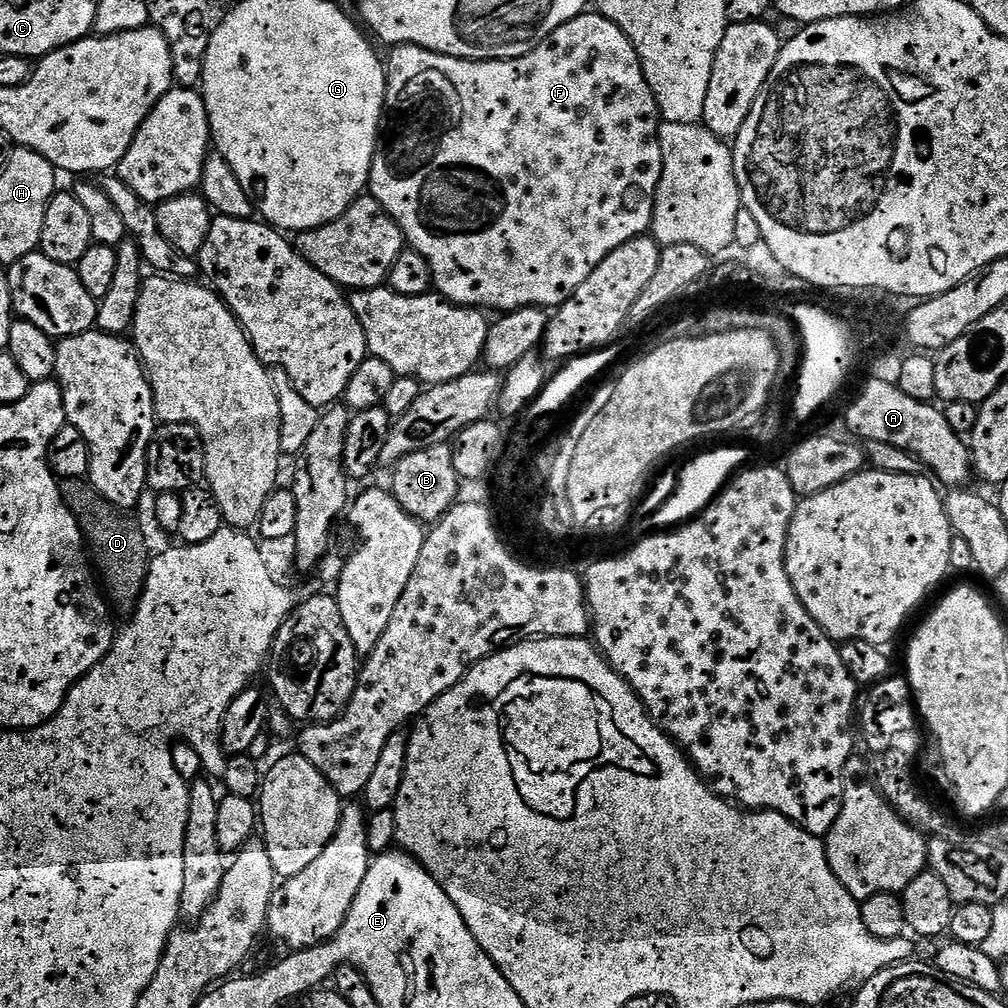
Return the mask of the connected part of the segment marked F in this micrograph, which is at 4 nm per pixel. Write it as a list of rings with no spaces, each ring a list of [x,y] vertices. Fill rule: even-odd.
[[[585,11],[583,16],[575,16],[570,22],[558,26],[558,30],[554,30],[554,34],[547,36],[537,48],[530,50],[530,54],[519,56],[513,60],[463,60],[462,58],[454,58],[453,56],[443,56],[442,54],[431,52],[425,48],[415,48],[413,44],[402,44],[393,47],[391,52],[392,57],[387,57],[386,60],[388,92],[384,96],[382,139],[376,145],[376,156],[372,160],[368,188],[370,189],[370,194],[380,203],[385,212],[388,213],[388,216],[394,218],[396,225],[404,231],[404,239],[407,247],[414,249],[418,254],[422,254],[422,258],[428,260],[428,265],[432,271],[432,283],[435,291],[443,296],[445,300],[453,304],[470,308],[484,310],[497,308],[497,313],[500,314],[516,312],[520,308],[559,309],[560,305],[564,304],[572,297],[574,290],[578,290],[578,286],[582,286],[582,282],[586,282],[586,278],[590,278],[590,274],[594,274],[596,267],[599,266],[611,252],[618,250],[618,246],[630,242],[634,237],[645,235],[645,233],[651,229],[656,191],[660,185],[662,166],[664,165],[662,146],[660,145],[660,125],[662,123],[662,117],[658,110],[658,102],[654,98],[654,94],[646,82],[646,74],[644,73],[642,62],[638,58],[638,54],[634,50],[630,38],[626,38],[624,31],[617,26],[614,21],[606,19],[605,16],[600,15],[599,11]]]

